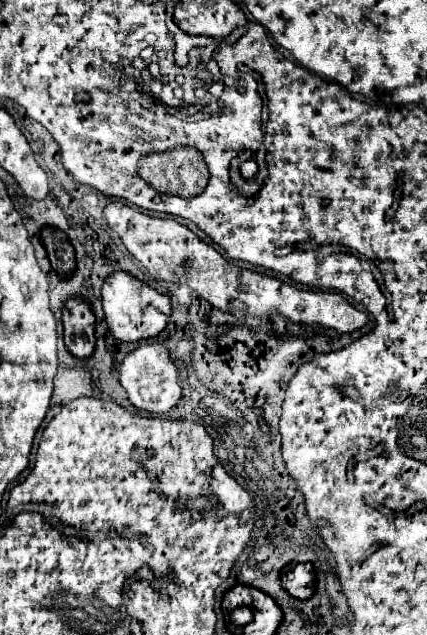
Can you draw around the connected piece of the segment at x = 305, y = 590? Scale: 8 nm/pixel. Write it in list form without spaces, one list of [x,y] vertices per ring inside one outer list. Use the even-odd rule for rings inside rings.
[[[291,562],[283,568],[281,572],[281,582],[283,582],[283,588],[293,596],[293,598],[299,598],[299,600],[307,600],[313,596],[315,592],[315,572],[313,572],[313,566],[307,562],[307,564],[297,564],[297,562]]]

